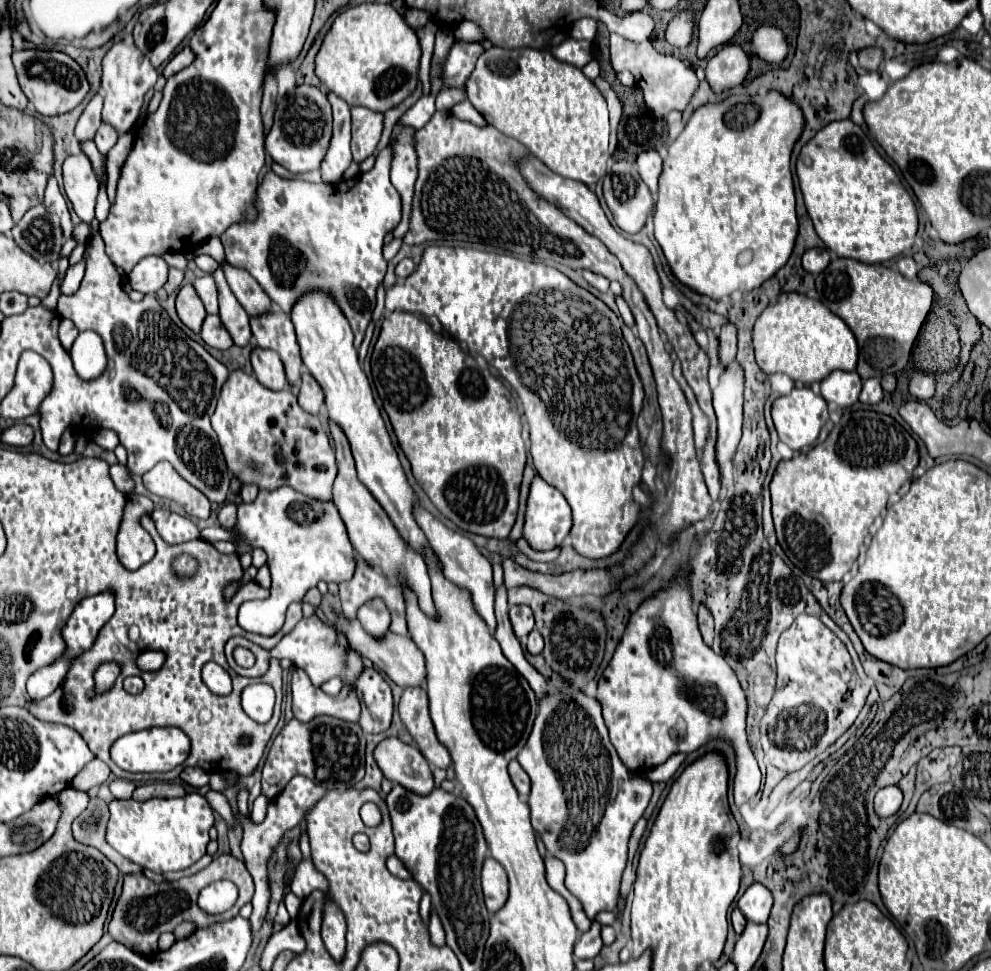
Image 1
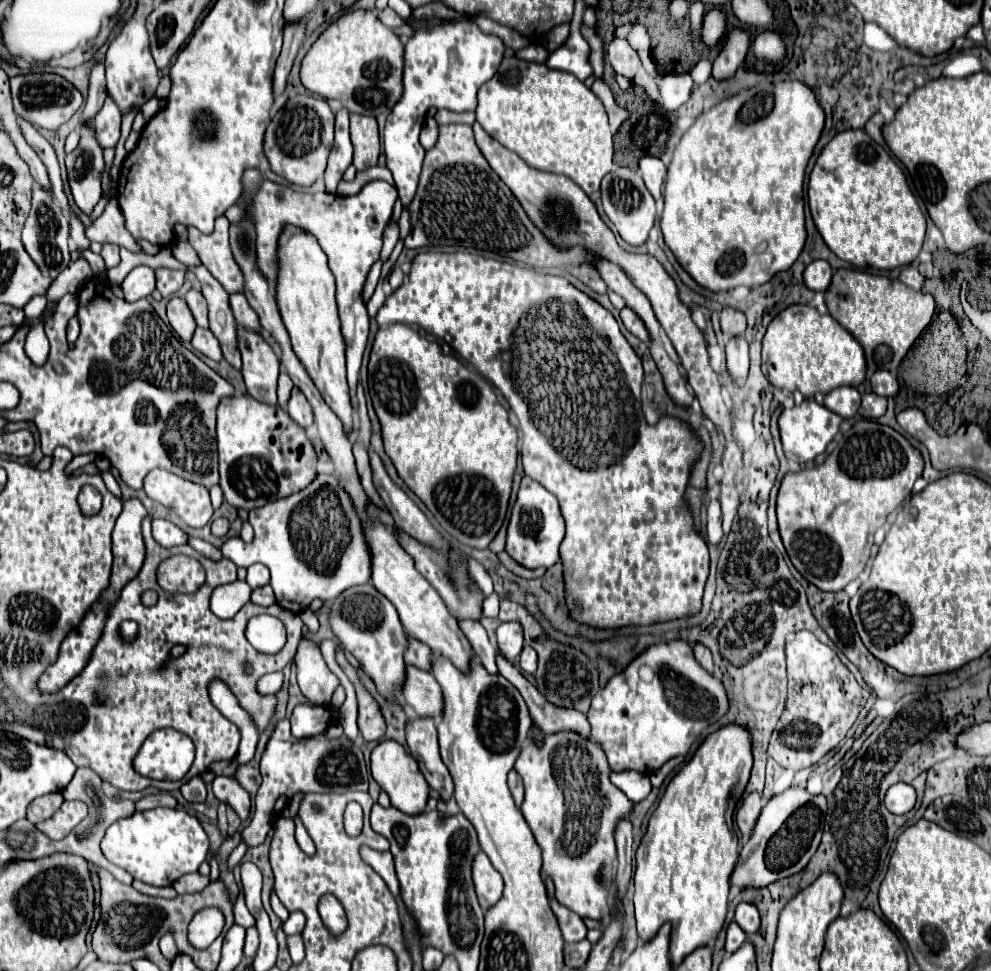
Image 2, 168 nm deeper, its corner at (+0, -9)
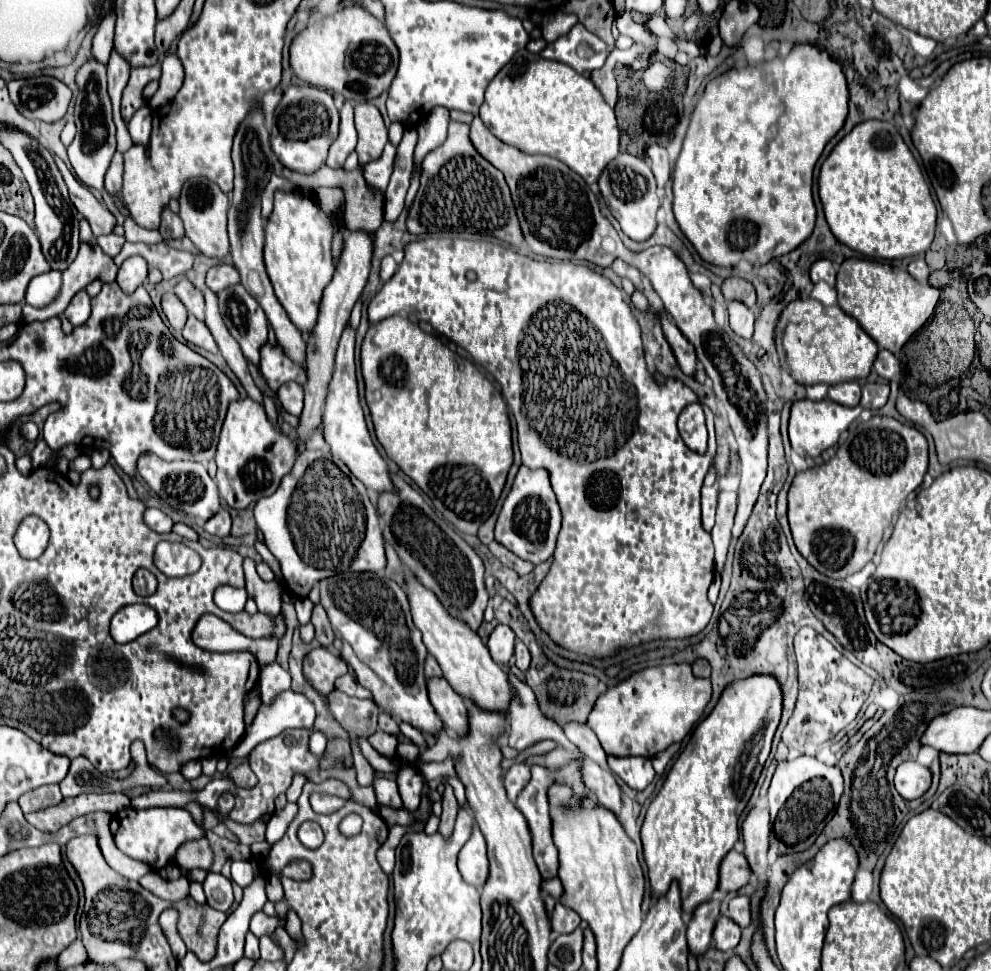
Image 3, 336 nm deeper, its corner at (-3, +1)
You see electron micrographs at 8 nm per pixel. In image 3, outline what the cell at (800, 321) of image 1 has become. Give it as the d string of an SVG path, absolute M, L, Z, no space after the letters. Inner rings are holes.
M795 300L779 318L779 332L783 334L783 348L791 366L791 376L799 384L839 384L847 380L863 380L869 376L875 356L879 352L875 340L847 316L839 306L823 306L819 300Z

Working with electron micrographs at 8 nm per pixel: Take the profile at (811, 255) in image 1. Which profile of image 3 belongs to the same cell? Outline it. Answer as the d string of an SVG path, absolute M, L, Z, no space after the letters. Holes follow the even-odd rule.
M817 260L811 266L811 280L813 280L813 284L823 280L829 286L835 286L835 268L833 268L833 264L829 260Z

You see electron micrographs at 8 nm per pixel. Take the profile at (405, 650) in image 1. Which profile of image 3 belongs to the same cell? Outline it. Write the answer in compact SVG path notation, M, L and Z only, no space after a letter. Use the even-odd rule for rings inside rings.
M445 678L427 680L429 700L435 712L441 716L447 730L457 736L465 736L469 732L469 706L463 696L459 696Z

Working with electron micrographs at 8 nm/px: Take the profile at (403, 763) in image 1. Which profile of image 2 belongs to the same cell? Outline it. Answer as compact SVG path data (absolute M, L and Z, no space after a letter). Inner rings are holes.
M382 740L382 742L372 750L370 770L372 770L374 780L380 784L380 788L388 792L388 796L390 796L394 808L398 808L398 810L402 810L402 812L406 812L406 814L410 814L410 816L424 812L426 802L428 802L430 786L428 786L428 782L424 780L424 776L420 774L416 760L404 750L402 744L394 742L394 740Z

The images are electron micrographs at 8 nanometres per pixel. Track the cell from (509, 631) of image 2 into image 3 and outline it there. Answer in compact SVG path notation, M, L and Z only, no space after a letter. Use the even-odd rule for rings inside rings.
M499 624L495 626L495 630L491 632L489 640L487 640L487 648L491 658L499 664L505 666L509 664L509 660L513 658L513 646L515 646L515 634L511 628Z

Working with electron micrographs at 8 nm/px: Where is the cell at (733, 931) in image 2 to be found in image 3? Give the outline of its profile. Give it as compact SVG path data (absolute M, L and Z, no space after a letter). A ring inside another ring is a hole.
M721 916L715 922L715 928L713 928L713 946L717 950L721 950L721 952L733 950L739 944L739 938L741 938L741 928L733 920L729 920L727 916Z

